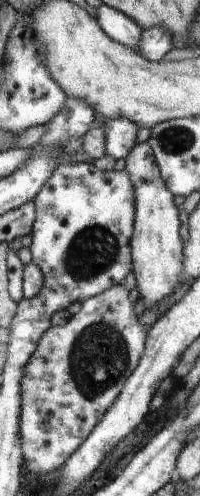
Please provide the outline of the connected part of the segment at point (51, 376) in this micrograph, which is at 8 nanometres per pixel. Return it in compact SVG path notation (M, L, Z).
M114 285L100 295L81 303L81 310L63 326L50 326L49 336L41 340L41 352L33 357L29 372L22 379L22 411L20 433L24 464L33 472L51 472L69 459L91 435L96 424L104 418L108 408L119 398L124 384L133 375L146 350L145 330L137 322L129 292L121 285Z

